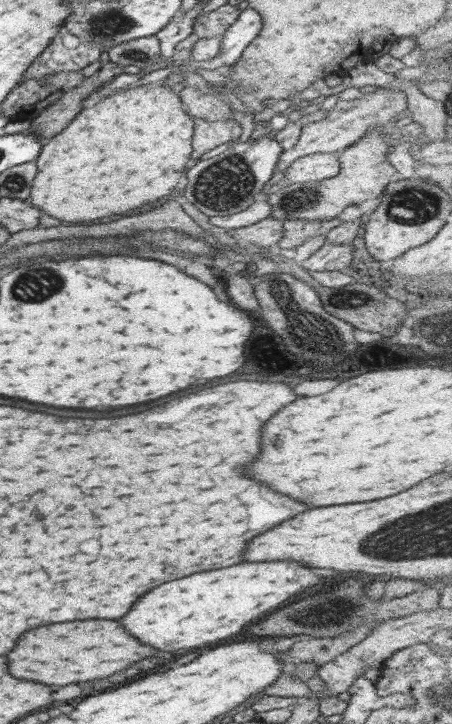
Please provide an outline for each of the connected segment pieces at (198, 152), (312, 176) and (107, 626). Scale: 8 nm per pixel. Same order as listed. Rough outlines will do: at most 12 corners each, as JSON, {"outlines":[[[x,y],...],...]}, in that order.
{"outlines":[[[192,118],[191,160],[237,140],[236,121]],[[337,154],[296,158],[284,170],[289,184],[337,173]],[[117,620],[25,632],[13,678],[65,686],[107,678],[155,650]]]}

